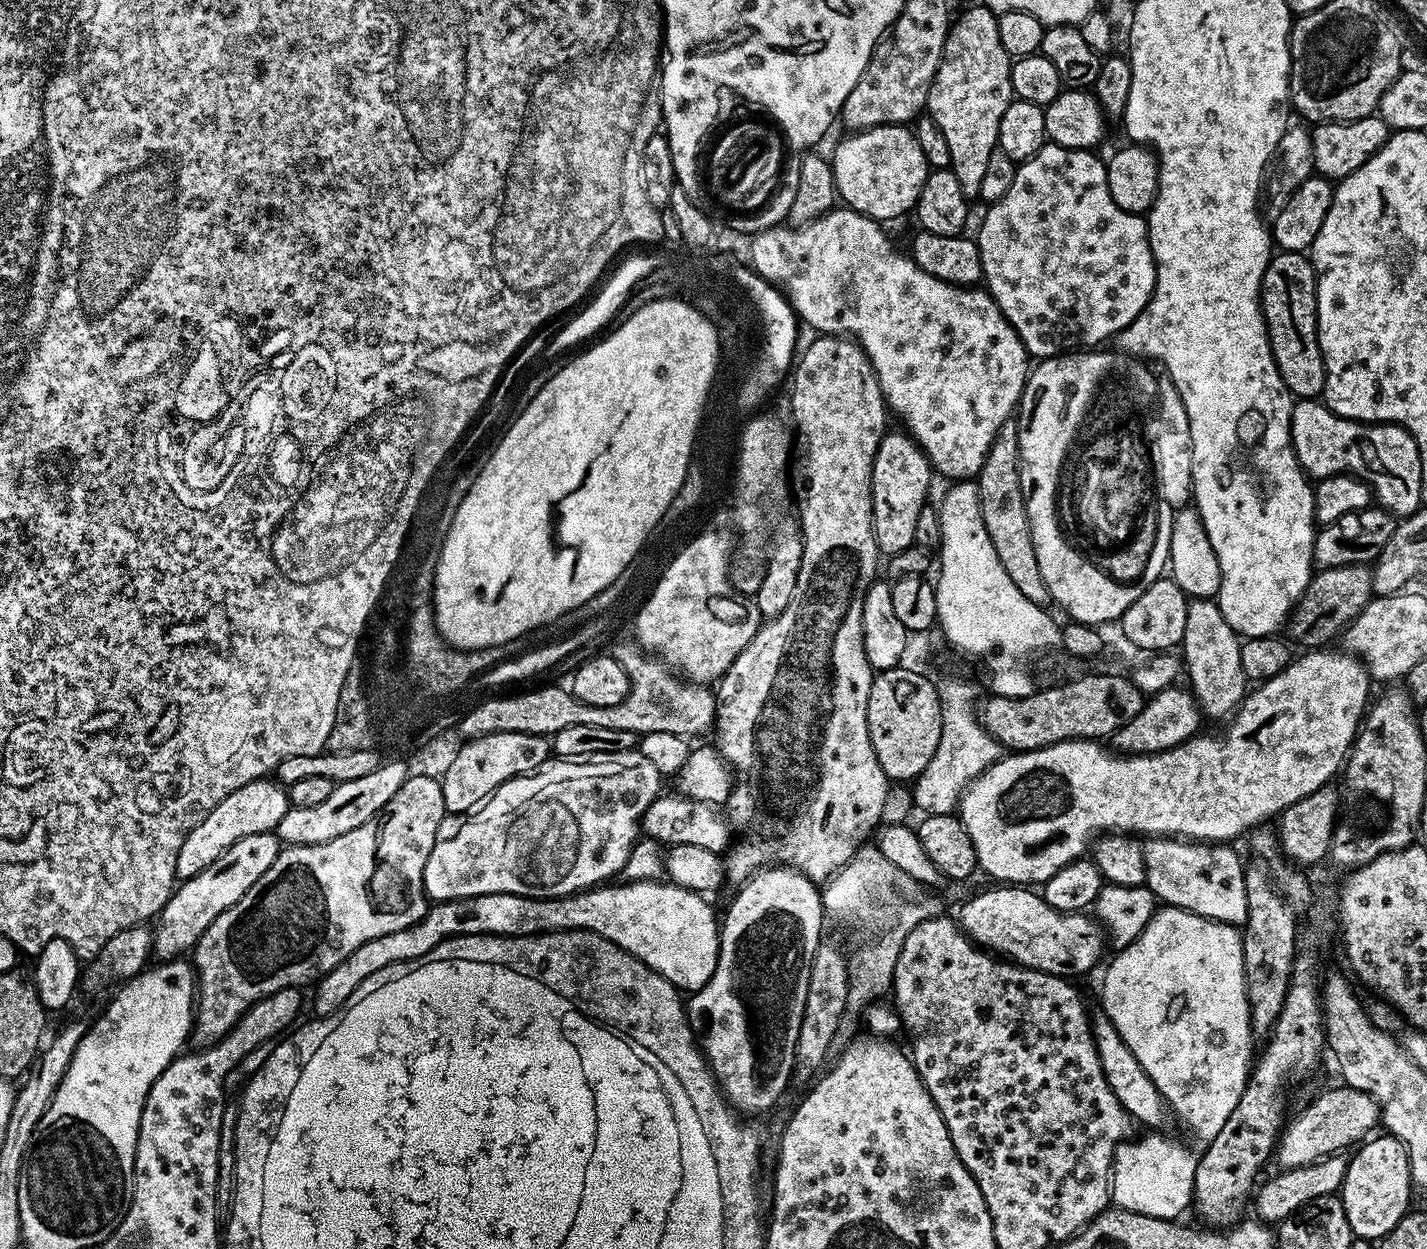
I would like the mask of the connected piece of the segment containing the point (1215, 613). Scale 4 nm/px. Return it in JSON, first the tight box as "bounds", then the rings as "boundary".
{"bounds":[1182,599,1246,717],"boundary":[[[1189,599],[1186,610],[1186,634],[1182,645],[1182,664],[1186,669],[1186,676],[1188,672],[1187,683],[1190,685],[1190,691],[1205,717],[1231,717],[1246,695],[1241,643],[1241,637],[1236,635],[1230,622],[1222,618],[1222,610],[1215,599]]]}

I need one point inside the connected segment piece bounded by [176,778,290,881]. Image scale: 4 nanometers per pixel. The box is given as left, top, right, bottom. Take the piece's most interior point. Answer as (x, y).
(257, 807)

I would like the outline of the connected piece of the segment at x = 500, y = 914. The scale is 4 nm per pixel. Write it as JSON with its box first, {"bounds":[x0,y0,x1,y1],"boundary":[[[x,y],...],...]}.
{"bounds":[312,878,720,1017],"boundary":[[[657,878],[655,880],[630,880],[627,882],[608,882],[603,886],[593,886],[585,888],[579,892],[573,892],[570,896],[554,896],[551,898],[537,898],[534,896],[519,896],[518,894],[510,894],[509,892],[498,892],[496,894],[482,894],[481,896],[464,896],[461,900],[441,900],[433,903],[428,909],[428,913],[418,922],[414,922],[409,928],[402,930],[394,930],[392,934],[382,934],[380,938],[374,938],[370,942],[366,942],[362,946],[358,946],[358,950],[354,950],[354,954],[350,954],[338,966],[334,966],[332,970],[326,973],[325,976],[320,977],[318,983],[315,985],[316,997],[313,998],[312,1004],[316,1007],[315,1015],[317,1017],[325,1017],[332,1015],[333,1012],[340,1011],[345,1004],[348,1003],[350,994],[354,994],[354,990],[358,990],[358,986],[362,986],[362,982],[366,982],[383,968],[391,969],[393,966],[400,966],[396,964],[407,965],[409,962],[424,959],[426,954],[430,954],[430,950],[434,950],[443,942],[443,940],[450,940],[454,936],[534,936],[541,932],[571,932],[573,930],[583,930],[586,932],[597,932],[599,936],[605,936],[610,942],[614,942],[618,947],[626,949],[626,951],[640,960],[647,968],[653,968],[658,975],[665,976],[669,982],[676,985],[677,989],[683,990],[685,993],[691,994],[698,991],[702,986],[706,986],[706,982],[714,974],[716,963],[718,962],[718,954],[720,953],[720,924],[718,923],[718,916],[712,913],[712,908],[707,904],[705,897],[698,892],[692,892],[689,888],[684,888],[681,884],[673,882],[666,882],[663,879]]]}

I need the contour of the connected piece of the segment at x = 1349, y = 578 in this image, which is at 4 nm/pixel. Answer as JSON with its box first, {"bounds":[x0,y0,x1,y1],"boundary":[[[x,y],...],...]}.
{"bounds":[1286,564,1373,650],"boundary":[[[1343,564],[1337,568],[1319,569],[1286,621],[1287,639],[1305,644],[1303,647],[1308,650],[1323,649],[1331,645],[1328,643],[1335,636],[1337,639],[1343,633],[1354,617],[1362,614],[1373,598],[1372,570],[1368,564]]]}

